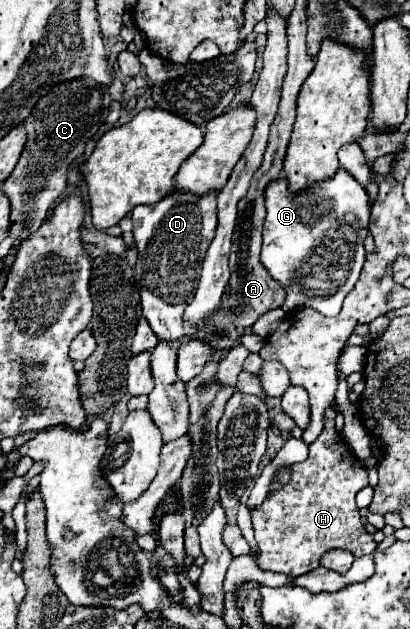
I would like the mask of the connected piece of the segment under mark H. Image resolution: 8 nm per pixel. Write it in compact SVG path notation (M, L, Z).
M330 406L326 412L332 420L324 422L322 434L310 444L310 456L302 464L292 466L290 484L268 494L264 504L252 510L252 524L260 546L258 566L262 570L302 576L318 568L320 556L332 548L348 550L356 558L376 550L376 542L360 522L356 506L356 494L368 486L368 472L336 432L336 410Z

